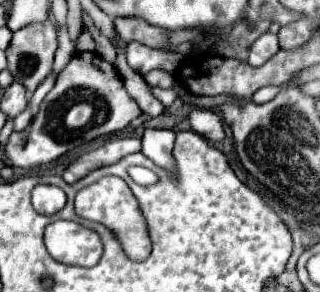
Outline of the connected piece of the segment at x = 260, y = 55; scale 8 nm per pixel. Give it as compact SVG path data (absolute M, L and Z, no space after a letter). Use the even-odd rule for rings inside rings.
M266 32L262 34L252 46L250 46L250 52L248 52L248 64L250 66L262 66L268 58L274 56L274 52L278 50L278 40L274 38L274 34Z

